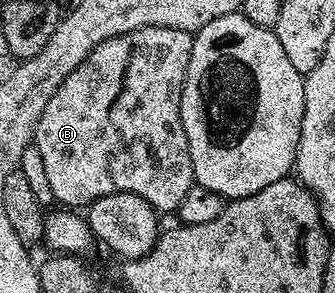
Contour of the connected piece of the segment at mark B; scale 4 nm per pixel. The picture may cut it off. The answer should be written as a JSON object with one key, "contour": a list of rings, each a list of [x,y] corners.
{"contour":[[[143,27],[110,37],[97,45],[86,61],[58,85],[54,97],[42,109],[34,140],[38,153],[42,153],[42,165],[57,204],[84,209],[108,194],[129,191],[144,198],[157,212],[179,212],[182,197],[190,193],[194,182],[180,112],[193,38],[193,32],[169,27]]]}

